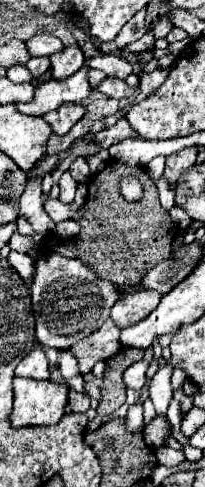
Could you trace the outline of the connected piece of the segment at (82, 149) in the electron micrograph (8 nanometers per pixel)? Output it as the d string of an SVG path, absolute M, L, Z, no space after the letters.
M77 139L70 148L70 155L65 158L65 160L59 164L59 168L51 174L51 176L53 176L53 182L59 180L61 172L67 171L77 157L88 157L100 151L100 148L96 144L81 139Z

